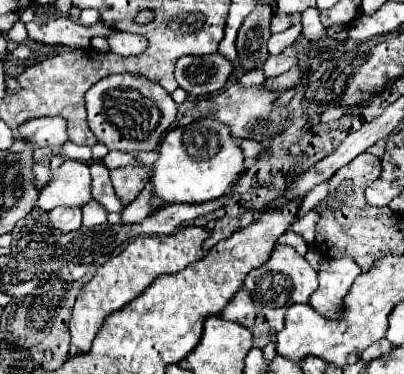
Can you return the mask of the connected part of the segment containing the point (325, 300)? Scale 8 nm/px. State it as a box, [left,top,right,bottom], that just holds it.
[309,258,361,320]

